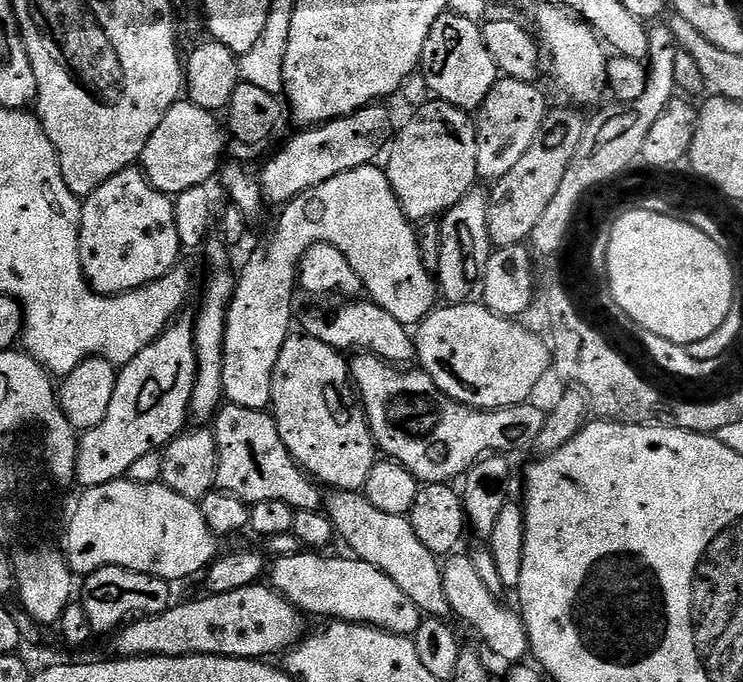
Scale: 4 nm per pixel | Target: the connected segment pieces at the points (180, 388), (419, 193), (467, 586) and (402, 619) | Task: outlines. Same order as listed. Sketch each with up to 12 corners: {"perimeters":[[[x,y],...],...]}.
{"perimeters":[[[193,321],[119,369],[75,483],[127,477],[185,431]],[[435,98],[391,141],[386,171],[409,220],[477,187],[476,126]],[[471,555],[442,564],[451,615],[496,656],[530,652],[519,611],[490,594]],[[275,557],[270,587],[309,617],[415,637],[421,610],[365,560]]]}

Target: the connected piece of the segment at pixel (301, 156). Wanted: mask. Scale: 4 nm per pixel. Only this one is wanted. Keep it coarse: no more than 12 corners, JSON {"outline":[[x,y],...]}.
{"outline":[[375,103],[297,131],[259,169],[269,205],[372,164],[393,131]]}

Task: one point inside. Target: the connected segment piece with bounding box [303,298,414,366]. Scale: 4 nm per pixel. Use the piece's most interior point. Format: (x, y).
(361, 324)

